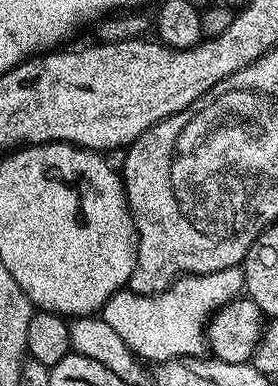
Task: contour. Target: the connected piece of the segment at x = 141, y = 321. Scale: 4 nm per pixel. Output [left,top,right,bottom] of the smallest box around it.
[102,268,245,363]

